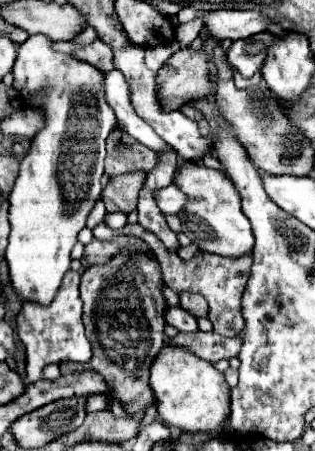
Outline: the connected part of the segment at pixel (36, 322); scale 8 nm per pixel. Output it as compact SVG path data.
M67 271L63 283L51 301L51 305L43 307L39 303L23 303L23 309L17 317L19 339L27 351L27 381L43 379L43 367L49 363L61 361L89 361L91 359L91 345L85 337L83 319L81 319L81 297L79 297L79 279L81 273Z

